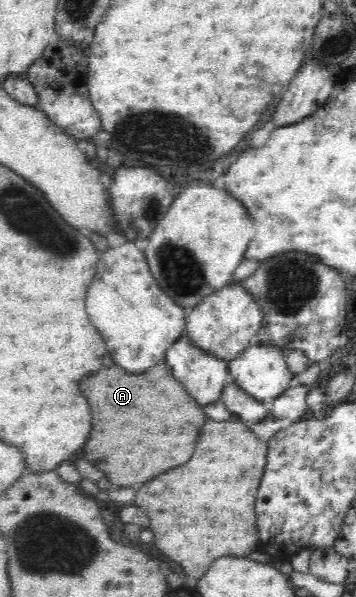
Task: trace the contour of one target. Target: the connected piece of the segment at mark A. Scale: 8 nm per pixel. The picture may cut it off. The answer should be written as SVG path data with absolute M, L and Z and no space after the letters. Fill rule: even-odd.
M165 363L151 366L147 375L129 375L117 365L113 369L103 369L81 381L81 393L91 401L93 415L93 429L83 449L85 459L103 469L113 483L143 483L189 461L205 413L195 405L195 401L191 401L189 393L171 375ZM149 391L157 391L159 397Z

